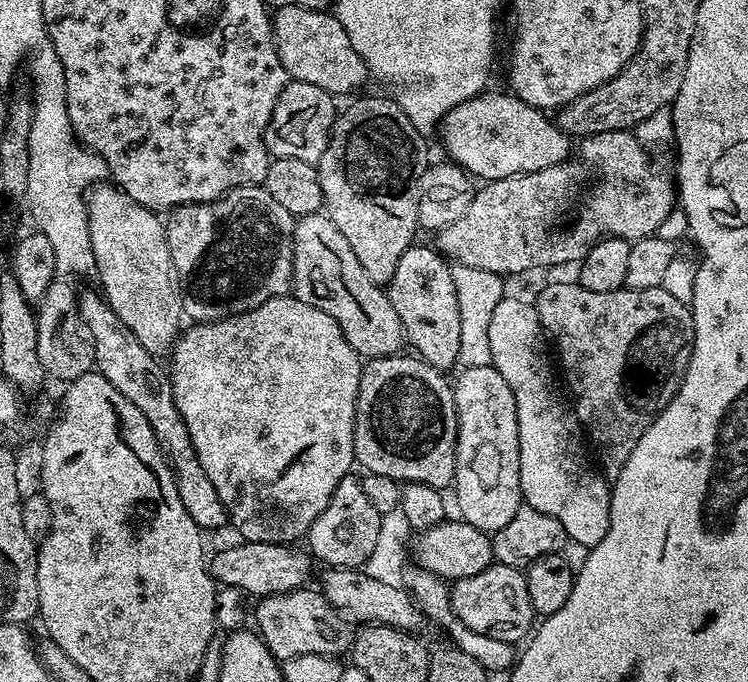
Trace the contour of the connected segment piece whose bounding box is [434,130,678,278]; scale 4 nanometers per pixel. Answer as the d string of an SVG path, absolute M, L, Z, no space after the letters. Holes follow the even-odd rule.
M635 131L603 132L585 136L579 141L580 160L569 158L560 164L546 166L546 170L534 170L526 174L514 174L510 178L490 180L484 189L473 195L466 214L458 222L439 229L435 233L435 247L449 261L462 266L474 266L474 270L490 270L501 278L528 272L531 268L556 268L559 264L572 264L584 260L586 254L605 236L620 236L633 242L653 235L662 226L666 216L677 207L678 188L674 183L674 172L660 160L652 160L653 154L640 144ZM584 172L593 180L592 197L580 208L576 221L569 232L555 232L552 223L560 212L560 207L572 196L572 191L584 180Z

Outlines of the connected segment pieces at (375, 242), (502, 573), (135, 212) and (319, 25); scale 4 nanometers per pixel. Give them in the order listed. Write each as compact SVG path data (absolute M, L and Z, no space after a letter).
M368 96L337 115L332 137L317 164L324 195L323 211L330 222L342 230L346 242L350 242L350 250L354 250L358 262L362 262L366 274L381 286L387 286L394 278L398 258L402 258L405 250L413 245L413 238L419 231L417 190L428 165L425 137L420 135L414 122L406 118L395 100L384 96Z
M493 562L489 568L482 570L482 574L474 574L470 578L455 581L450 588L450 599L454 614L472 631L493 636L513 646L519 645L519 640L522 639L521 641L523 641L533 631L534 613L530 606L530 592L526 590L524 572L519 568L511 568L505 564Z
M112 182L95 185L86 199L90 246L96 263L94 272L100 275L103 299L152 356L167 357L182 332L182 296L172 270L165 221L146 206L134 202L130 194Z
M286 6L275 9L272 32L279 60L288 76L296 81L319 86L333 96L360 87L369 77L368 68L355 50L336 16L323 9Z

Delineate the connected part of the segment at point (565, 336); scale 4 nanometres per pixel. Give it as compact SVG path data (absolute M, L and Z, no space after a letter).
M579 282L548 284L534 297L534 303L540 324L554 345L559 367L560 364L564 367L563 383L565 380L576 395L576 404L574 400L576 419L579 420L587 439L591 443L592 440L596 443L594 456L598 464L600 459L599 467L603 475L615 478L622 470L622 466L626 466L626 458L630 458L630 450L634 450L638 438L642 438L642 434L652 425L654 418L680 389L694 346L691 307L666 294L662 287L652 289L622 287L613 292L599 292L586 290L586 286Z

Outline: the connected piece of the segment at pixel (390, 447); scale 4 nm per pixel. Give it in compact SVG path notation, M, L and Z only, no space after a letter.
M397 354L395 356L383 356L368 360L360 370L360 385L358 386L358 402L356 403L356 421L354 422L354 454L355 463L364 467L365 473L373 472L382 474L386 478L394 478L404 484L425 484L431 488L447 489L456 479L456 444L457 444L457 408L454 406L454 394L452 384L447 380L445 373L439 368L432 368L425 360L415 355Z

